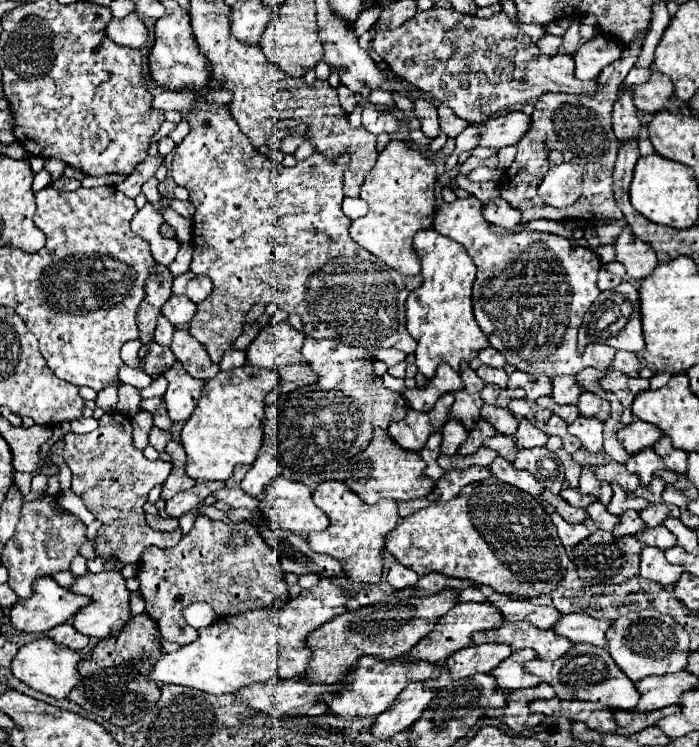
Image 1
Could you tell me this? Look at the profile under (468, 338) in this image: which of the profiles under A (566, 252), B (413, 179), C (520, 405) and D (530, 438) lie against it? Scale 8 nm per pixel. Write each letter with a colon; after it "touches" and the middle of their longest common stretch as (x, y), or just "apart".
A: touches (472, 283)
B: touches (415, 250)
C: apart
D: apart

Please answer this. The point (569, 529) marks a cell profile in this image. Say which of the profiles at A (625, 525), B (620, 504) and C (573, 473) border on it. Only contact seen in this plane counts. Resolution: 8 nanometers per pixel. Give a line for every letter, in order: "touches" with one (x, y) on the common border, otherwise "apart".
A: apart
B: apart
C: apart

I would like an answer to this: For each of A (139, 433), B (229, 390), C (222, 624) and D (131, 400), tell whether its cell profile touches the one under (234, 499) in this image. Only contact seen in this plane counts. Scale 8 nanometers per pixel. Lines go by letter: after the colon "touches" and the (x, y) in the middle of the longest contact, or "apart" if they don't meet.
A: apart
B: touches (233, 469)
C: apart
D: apart

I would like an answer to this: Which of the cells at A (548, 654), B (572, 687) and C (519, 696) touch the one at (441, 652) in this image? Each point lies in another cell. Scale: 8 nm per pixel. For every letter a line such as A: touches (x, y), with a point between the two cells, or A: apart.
A: touches (485, 629)
B: apart
C: apart

